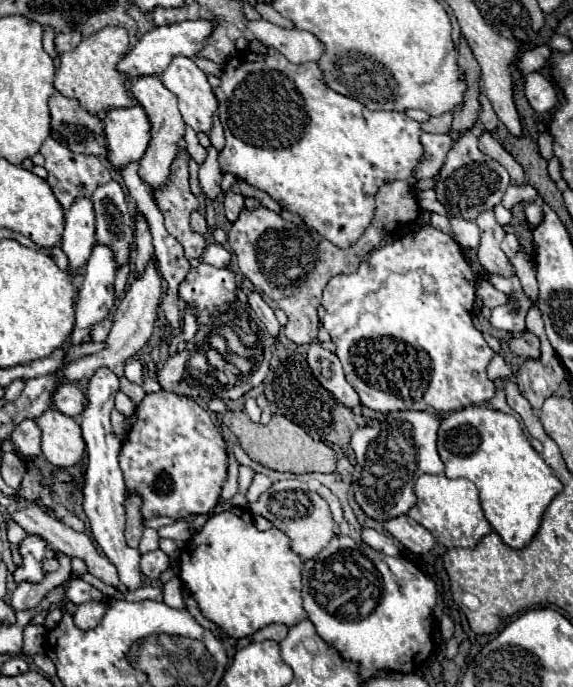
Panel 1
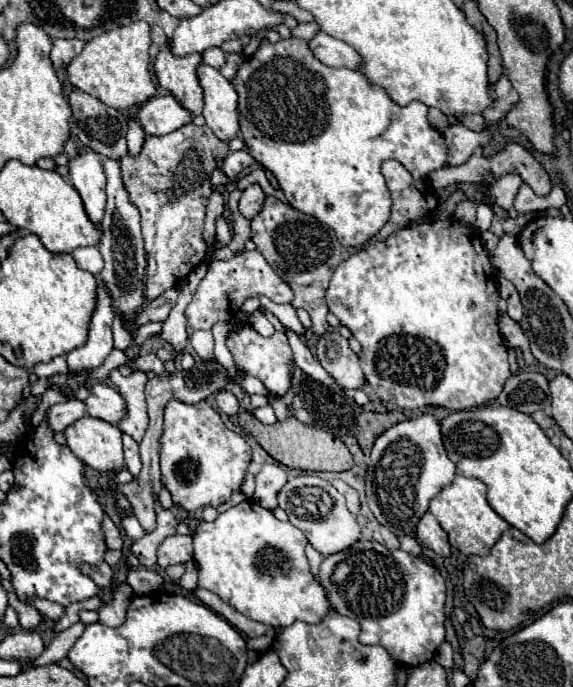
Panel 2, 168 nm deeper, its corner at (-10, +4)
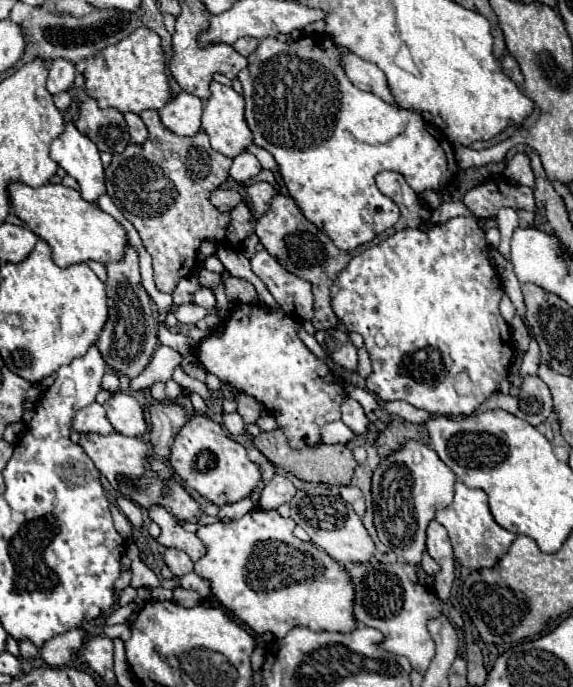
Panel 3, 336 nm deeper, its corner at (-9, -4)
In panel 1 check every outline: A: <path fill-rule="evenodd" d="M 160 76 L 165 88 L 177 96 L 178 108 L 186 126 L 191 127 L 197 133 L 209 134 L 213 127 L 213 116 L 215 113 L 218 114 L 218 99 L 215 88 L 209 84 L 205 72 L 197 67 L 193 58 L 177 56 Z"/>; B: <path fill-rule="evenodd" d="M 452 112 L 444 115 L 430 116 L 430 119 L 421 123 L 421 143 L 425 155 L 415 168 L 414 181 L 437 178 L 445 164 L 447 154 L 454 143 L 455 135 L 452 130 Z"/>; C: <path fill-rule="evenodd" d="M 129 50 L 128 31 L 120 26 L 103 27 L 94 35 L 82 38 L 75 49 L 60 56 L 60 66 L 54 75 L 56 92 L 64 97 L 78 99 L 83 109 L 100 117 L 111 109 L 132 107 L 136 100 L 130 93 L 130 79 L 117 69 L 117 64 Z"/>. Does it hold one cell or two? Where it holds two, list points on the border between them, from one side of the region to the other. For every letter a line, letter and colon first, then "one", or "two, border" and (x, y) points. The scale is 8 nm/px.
A: one
B: two, border (422, 132), (437, 132), (452, 133)
C: one

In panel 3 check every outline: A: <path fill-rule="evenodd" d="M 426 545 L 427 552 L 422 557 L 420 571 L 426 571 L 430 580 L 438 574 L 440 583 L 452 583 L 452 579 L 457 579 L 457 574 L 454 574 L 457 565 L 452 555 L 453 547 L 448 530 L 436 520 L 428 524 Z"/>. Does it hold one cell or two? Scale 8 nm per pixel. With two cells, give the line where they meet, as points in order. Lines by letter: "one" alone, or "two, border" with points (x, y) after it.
A: two, border (426, 552), (440, 565), (437, 573)

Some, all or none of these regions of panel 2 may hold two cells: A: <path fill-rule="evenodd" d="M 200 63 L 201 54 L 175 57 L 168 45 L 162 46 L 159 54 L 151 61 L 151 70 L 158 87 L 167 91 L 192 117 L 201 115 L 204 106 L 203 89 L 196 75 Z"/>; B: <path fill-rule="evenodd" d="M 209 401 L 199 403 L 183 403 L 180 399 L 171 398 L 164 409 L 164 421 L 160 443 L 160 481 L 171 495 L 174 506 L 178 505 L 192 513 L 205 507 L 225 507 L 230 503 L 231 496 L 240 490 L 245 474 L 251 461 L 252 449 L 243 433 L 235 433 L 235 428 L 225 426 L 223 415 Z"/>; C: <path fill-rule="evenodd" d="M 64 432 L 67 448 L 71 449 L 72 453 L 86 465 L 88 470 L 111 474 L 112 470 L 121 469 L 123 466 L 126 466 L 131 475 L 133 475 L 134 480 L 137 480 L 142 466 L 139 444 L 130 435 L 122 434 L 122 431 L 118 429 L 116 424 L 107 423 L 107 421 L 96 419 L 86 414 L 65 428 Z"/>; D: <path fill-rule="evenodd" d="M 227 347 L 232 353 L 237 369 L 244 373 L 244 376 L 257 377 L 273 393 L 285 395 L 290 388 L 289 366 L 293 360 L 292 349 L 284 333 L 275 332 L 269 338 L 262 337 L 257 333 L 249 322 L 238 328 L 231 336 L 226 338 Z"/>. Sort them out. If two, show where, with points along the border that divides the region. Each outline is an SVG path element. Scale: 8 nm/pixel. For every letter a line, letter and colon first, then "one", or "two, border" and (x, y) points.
A: one
B: one
C: two, border (122, 434), (121, 448), (125, 465)
D: one

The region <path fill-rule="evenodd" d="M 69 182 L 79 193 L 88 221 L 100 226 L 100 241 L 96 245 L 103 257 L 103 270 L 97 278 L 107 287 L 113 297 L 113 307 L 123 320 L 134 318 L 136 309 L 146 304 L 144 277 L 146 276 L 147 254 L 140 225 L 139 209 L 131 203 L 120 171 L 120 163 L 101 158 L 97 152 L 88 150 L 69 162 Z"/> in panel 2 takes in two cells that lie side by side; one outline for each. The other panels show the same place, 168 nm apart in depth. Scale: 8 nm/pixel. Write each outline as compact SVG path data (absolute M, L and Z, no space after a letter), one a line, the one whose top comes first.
M88 150L69 162L69 182L79 193L88 221L100 226L106 209L106 175L102 158L97 152Z
M102 158L102 167L106 175L106 209L100 224L100 241L96 245L103 257L103 270L97 278L107 287L113 297L113 307L120 312L123 320L134 318L136 309L146 304L144 296L144 277L146 276L147 254L140 225L139 209L131 203L125 189L120 171L120 163Z

